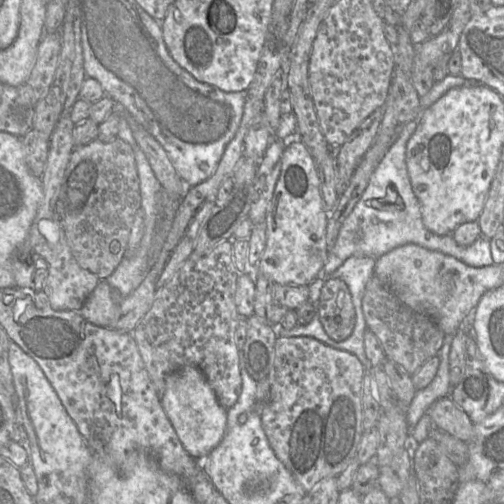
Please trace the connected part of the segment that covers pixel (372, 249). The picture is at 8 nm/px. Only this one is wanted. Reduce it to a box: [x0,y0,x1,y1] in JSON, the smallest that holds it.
[322,119,494,276]

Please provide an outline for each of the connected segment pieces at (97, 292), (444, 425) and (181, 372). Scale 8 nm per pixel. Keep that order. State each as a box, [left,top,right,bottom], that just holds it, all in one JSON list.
[[79,280,119,328],[426,396,474,442],[161,366,227,459]]

